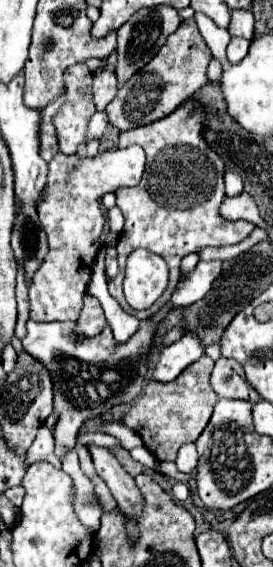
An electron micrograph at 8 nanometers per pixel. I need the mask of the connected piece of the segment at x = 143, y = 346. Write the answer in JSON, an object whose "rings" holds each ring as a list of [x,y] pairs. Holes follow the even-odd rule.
{"rings":[[[28,319],[28,335],[22,345],[28,355],[32,355],[40,365],[44,365],[54,383],[54,439],[56,439],[56,457],[62,459],[76,445],[76,433],[86,419],[104,415],[116,405],[134,403],[146,381],[148,381],[148,357],[154,345],[158,323],[144,319],[140,329],[126,341],[118,343],[110,327],[96,337],[80,337],[76,333],[74,321],[64,323],[38,323]],[[66,359],[74,359],[84,369],[66,371]]]}

